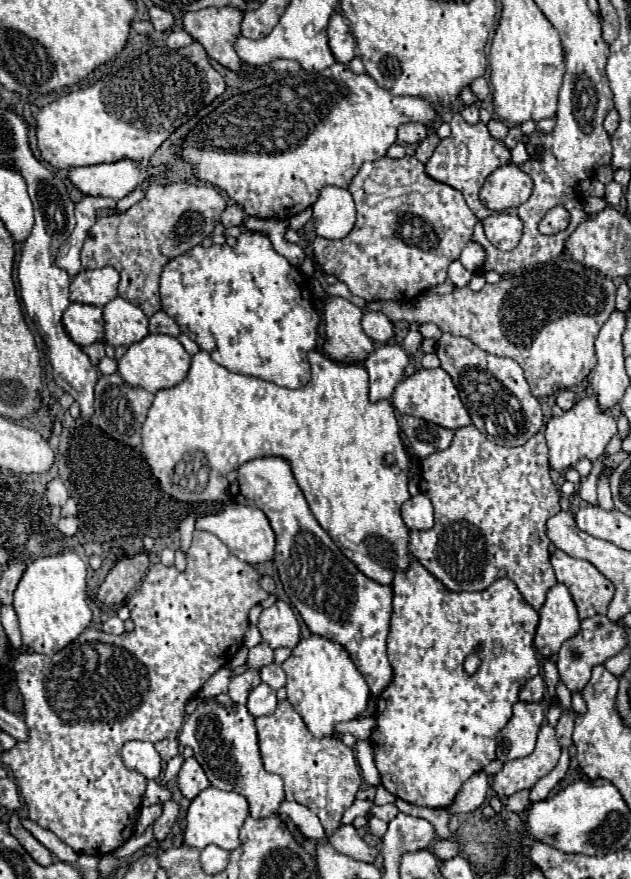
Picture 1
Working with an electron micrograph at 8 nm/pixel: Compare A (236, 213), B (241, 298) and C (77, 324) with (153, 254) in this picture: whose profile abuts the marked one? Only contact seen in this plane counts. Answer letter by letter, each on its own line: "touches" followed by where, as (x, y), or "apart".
A: touches (222, 211)
B: touches (163, 270)
C: apart

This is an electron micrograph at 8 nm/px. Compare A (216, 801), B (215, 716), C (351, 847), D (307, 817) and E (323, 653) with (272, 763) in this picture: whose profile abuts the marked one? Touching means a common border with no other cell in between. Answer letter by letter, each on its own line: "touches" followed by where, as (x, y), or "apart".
A: apart
B: touches (262, 761)
C: touches (334, 833)
D: touches (312, 812)
E: touches (305, 723)

